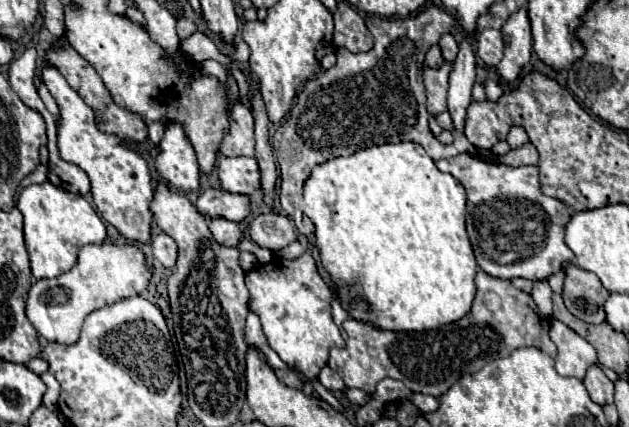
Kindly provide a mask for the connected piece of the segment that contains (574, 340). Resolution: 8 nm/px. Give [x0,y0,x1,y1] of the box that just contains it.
[550,320,598,380]

